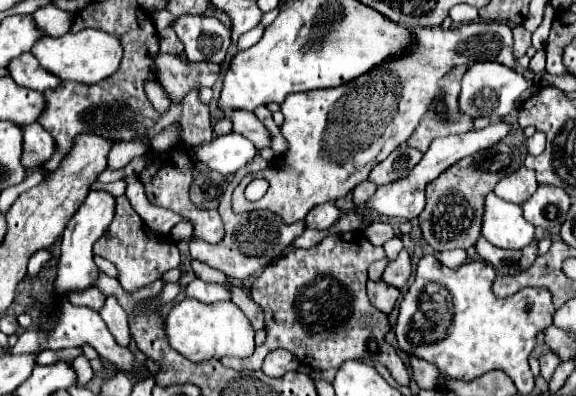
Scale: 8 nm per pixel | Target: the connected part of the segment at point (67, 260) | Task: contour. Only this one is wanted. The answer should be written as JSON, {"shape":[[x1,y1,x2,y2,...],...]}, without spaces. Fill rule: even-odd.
{"shape":[[90,190,86,200,80,204,80,208,70,218,64,234,62,234,62,254,58,264,58,276,54,282,54,298,66,296,68,290,84,290,88,286,94,286,94,280,98,276,98,268,92,260,92,246,98,238,104,236,110,222,116,214,116,196,112,196,106,190]]}

